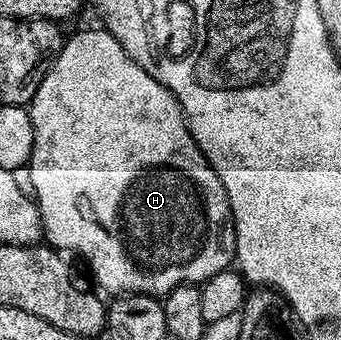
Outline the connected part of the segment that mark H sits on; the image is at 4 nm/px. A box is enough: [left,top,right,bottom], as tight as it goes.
[28,29,236,297]

